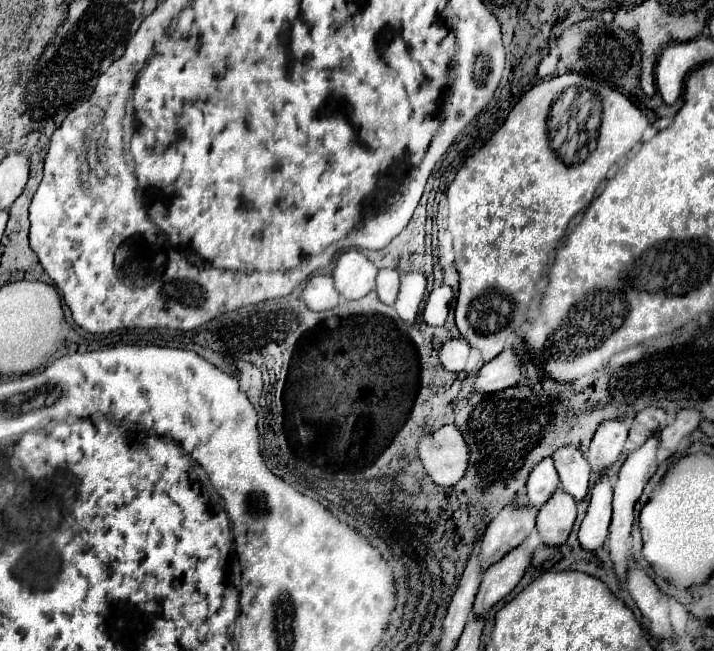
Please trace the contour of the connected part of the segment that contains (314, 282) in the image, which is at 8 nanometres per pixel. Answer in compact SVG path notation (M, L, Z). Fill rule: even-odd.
M314 275L302 293L302 299L312 311L328 311L340 303L332 275Z

